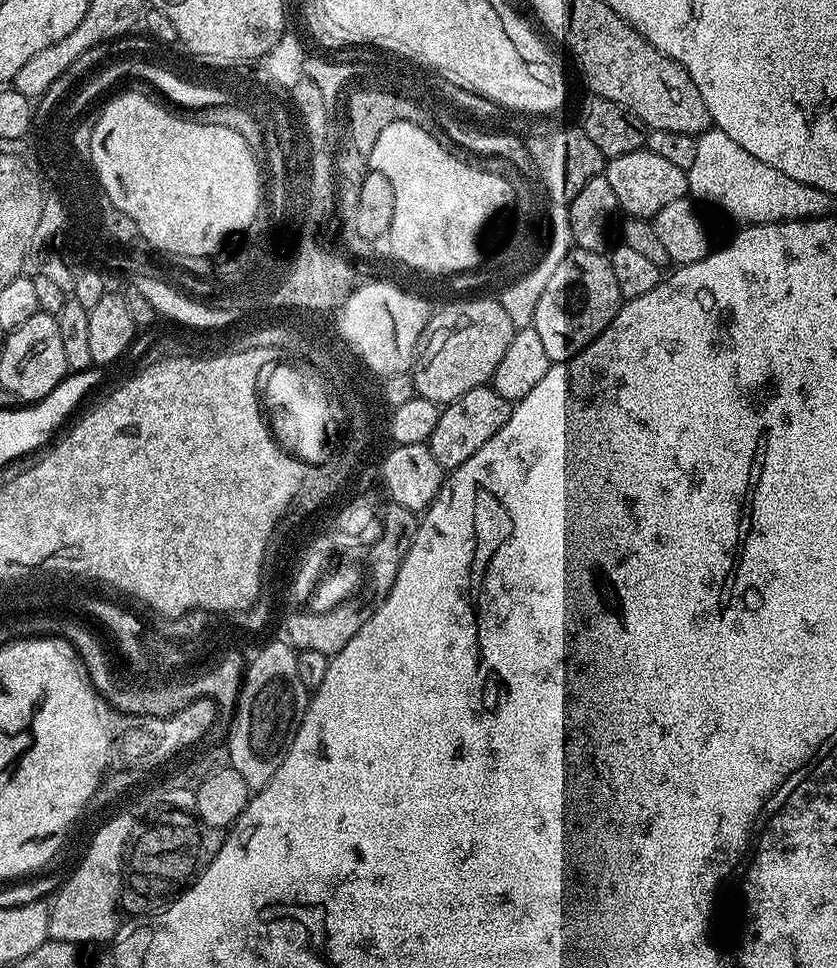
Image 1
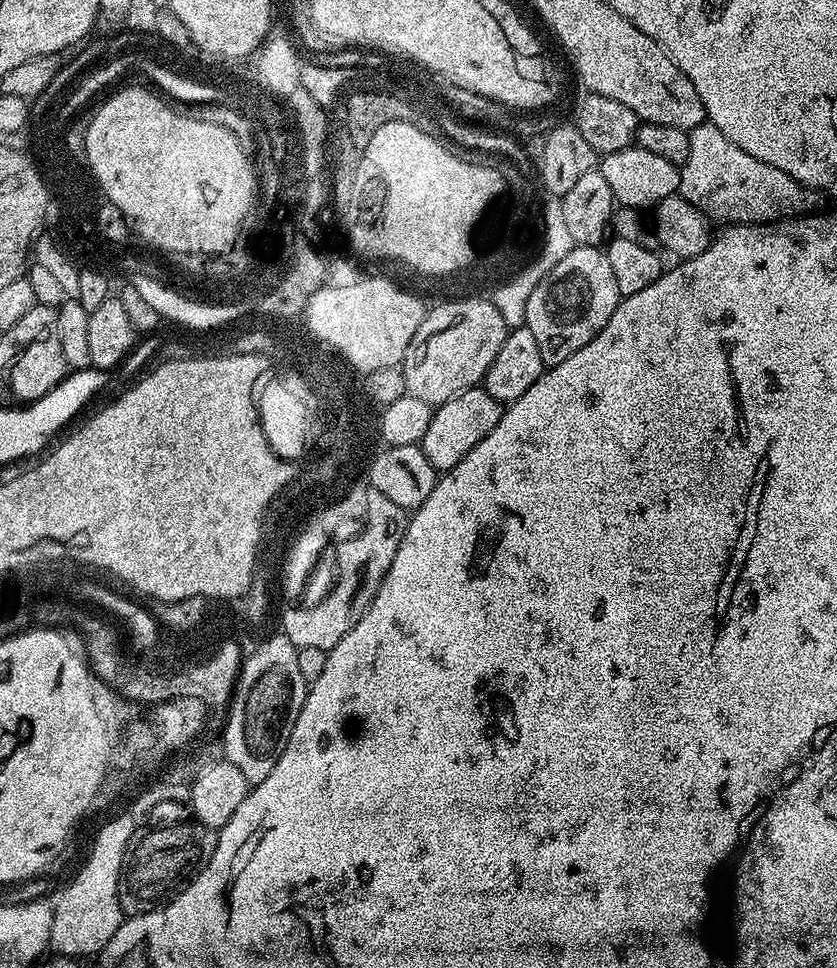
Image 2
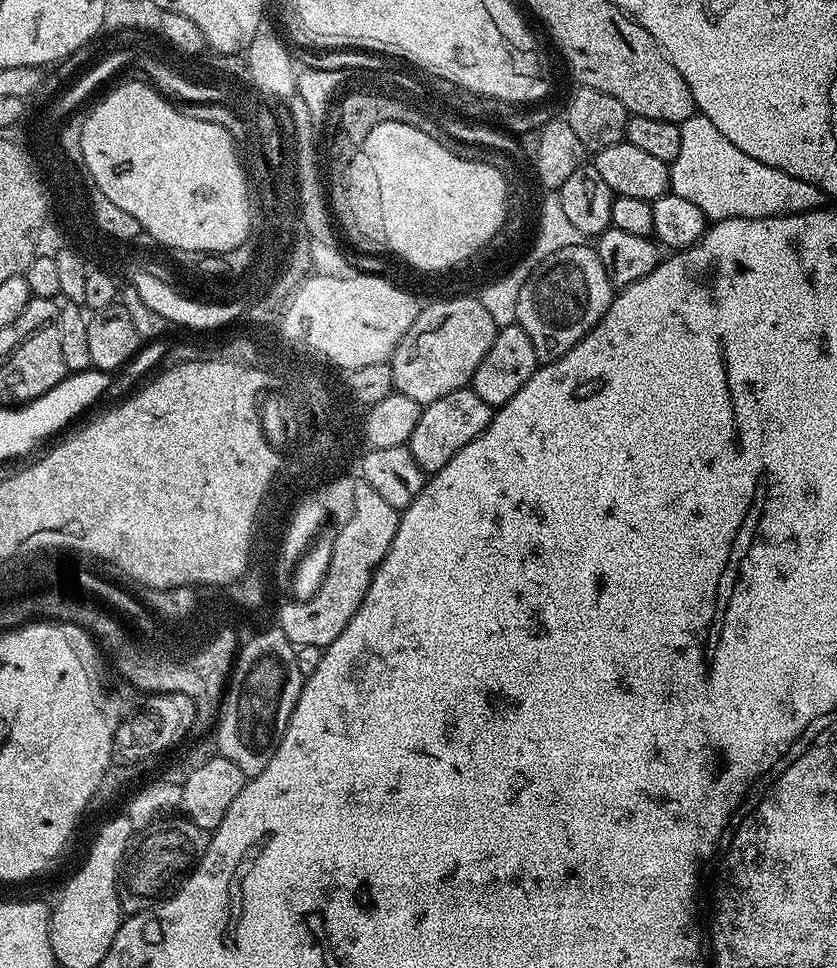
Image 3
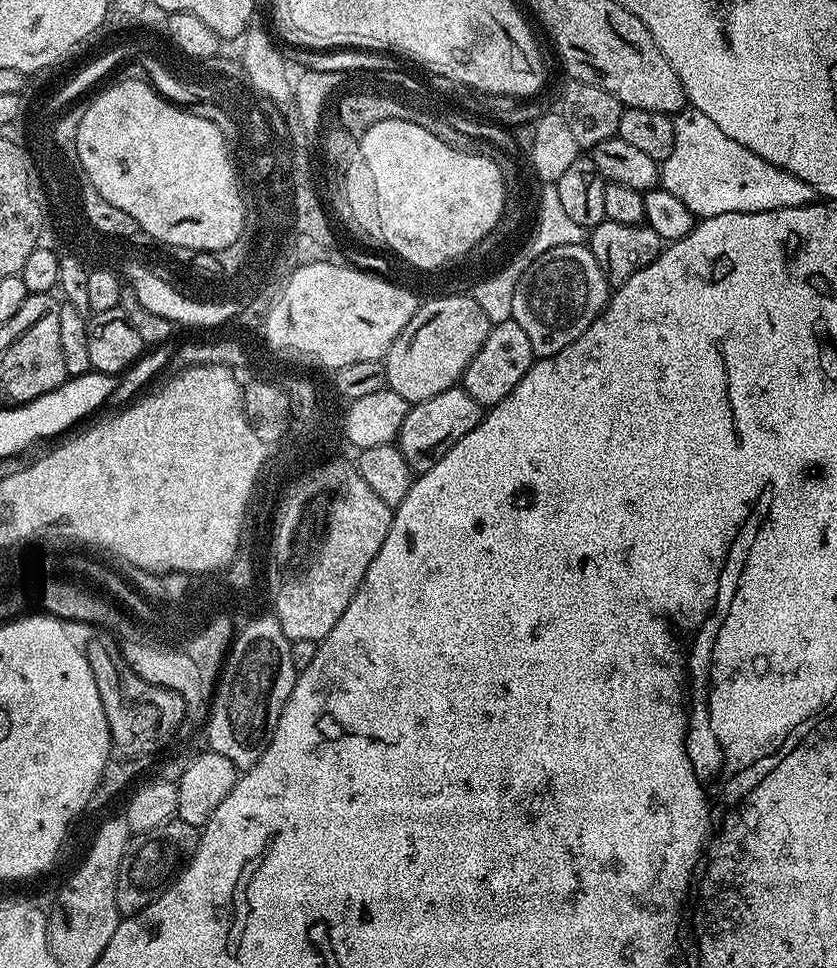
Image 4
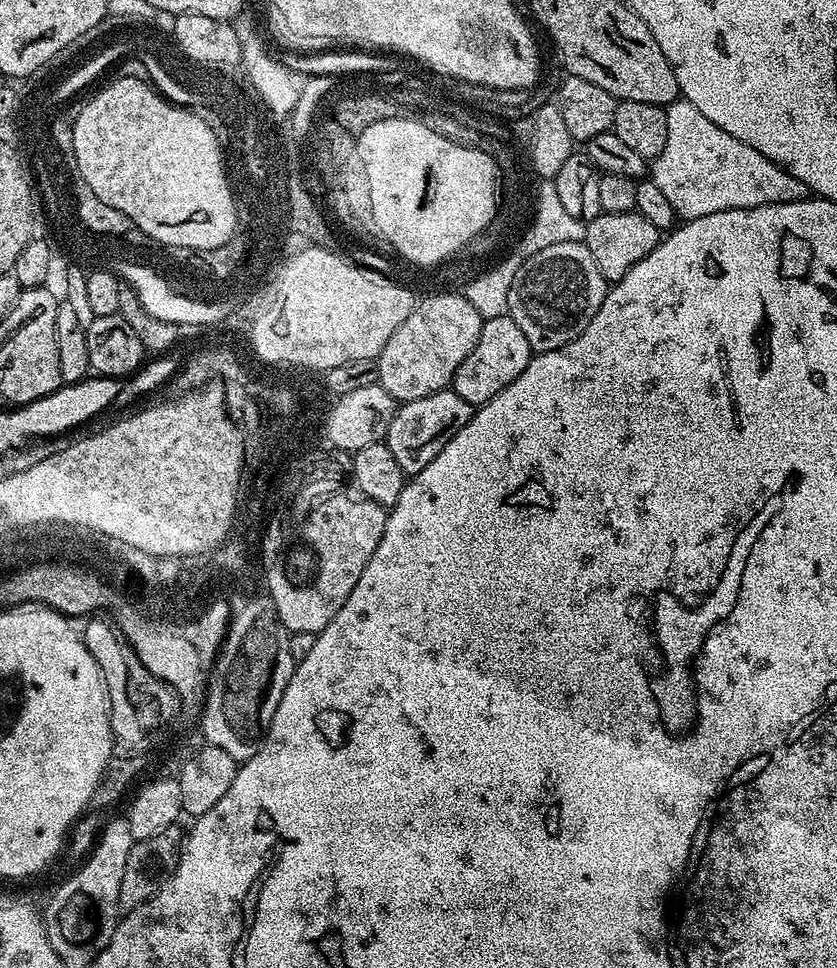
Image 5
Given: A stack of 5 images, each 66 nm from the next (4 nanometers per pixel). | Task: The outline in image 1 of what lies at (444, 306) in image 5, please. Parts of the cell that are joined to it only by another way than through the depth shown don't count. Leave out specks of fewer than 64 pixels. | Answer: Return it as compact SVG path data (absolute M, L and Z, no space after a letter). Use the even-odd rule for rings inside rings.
M499 299L456 300L441 312L433 311L424 327L420 345L410 375L416 394L438 405L446 405L462 398L466 390L488 384L510 338L516 332L506 310L502 310Z

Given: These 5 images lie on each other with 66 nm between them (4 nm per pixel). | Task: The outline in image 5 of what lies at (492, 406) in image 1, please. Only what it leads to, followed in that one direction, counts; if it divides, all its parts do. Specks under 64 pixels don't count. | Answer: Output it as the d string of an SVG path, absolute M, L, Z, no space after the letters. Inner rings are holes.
M451 390L435 392L426 398L403 401L388 427L386 443L390 454L398 458L398 466L402 466L405 474L420 472L430 466L430 462L438 458L442 446L446 446L446 442L450 442L450 438L454 438L454 434L458 434L458 430L462 430L466 422L470 422L473 411L473 404Z

